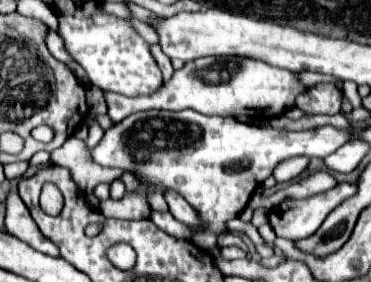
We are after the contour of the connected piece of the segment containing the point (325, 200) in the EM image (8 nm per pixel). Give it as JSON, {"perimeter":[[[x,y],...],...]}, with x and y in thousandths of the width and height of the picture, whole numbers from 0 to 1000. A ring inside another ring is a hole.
{"perimeter":[[[914,649],[903,670],[854,684],[811,713],[768,706],[725,762],[747,840],[801,855],[844,833],[865,805],[876,770],[914,727],[914,691],[930,691],[930,670],[957,670],[957,656]]]}

